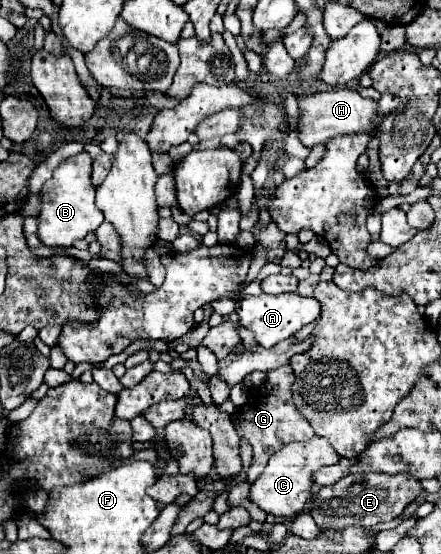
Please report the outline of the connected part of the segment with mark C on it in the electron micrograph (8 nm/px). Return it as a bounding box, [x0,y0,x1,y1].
[248,437,340,519]

